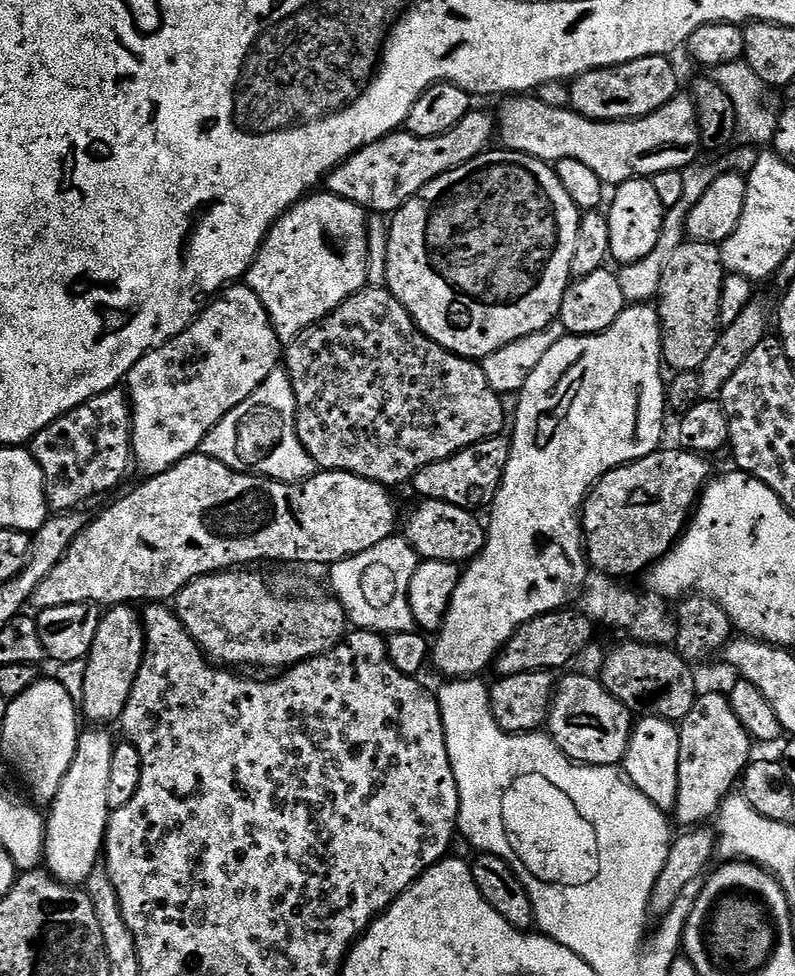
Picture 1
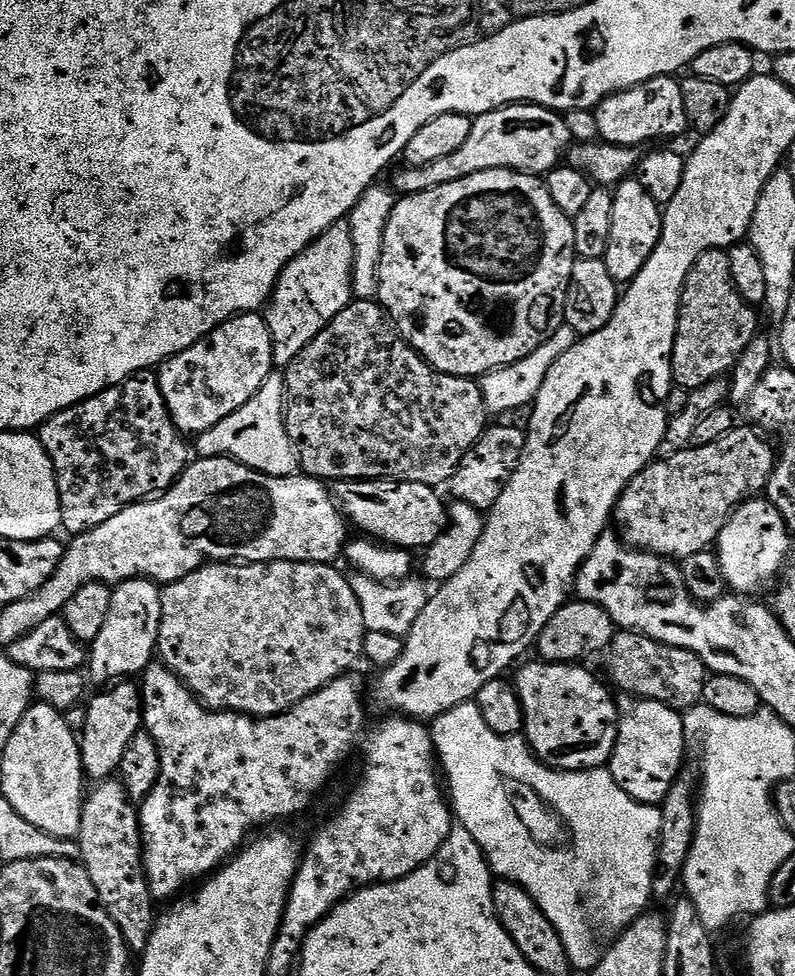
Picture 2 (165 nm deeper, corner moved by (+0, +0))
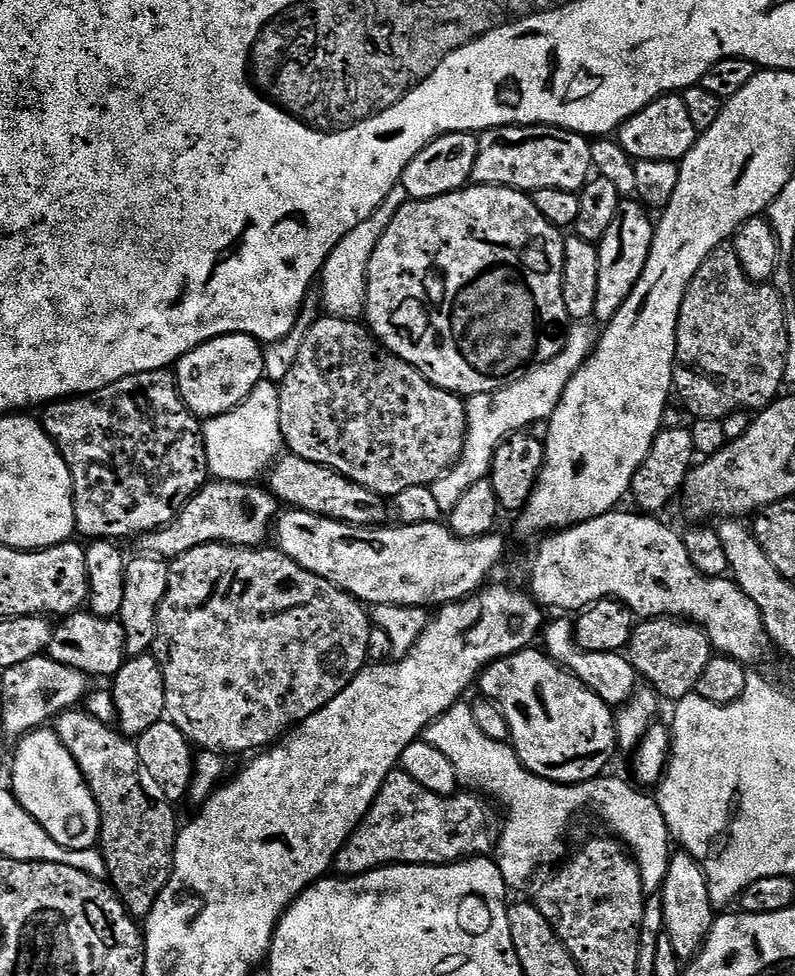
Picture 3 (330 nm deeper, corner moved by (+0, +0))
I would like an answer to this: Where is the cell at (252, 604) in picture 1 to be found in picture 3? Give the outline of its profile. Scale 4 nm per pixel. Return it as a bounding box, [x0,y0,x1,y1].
[154,544,374,754]

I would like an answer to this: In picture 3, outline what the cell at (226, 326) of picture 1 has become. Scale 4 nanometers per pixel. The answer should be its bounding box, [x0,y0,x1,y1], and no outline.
[174,334,265,418]

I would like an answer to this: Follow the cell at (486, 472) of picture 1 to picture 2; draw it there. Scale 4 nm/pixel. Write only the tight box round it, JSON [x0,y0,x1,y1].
[450,424,526,513]

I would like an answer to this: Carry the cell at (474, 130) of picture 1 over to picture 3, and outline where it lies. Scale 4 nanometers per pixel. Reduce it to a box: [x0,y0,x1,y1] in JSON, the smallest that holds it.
[472,124,593,193]

